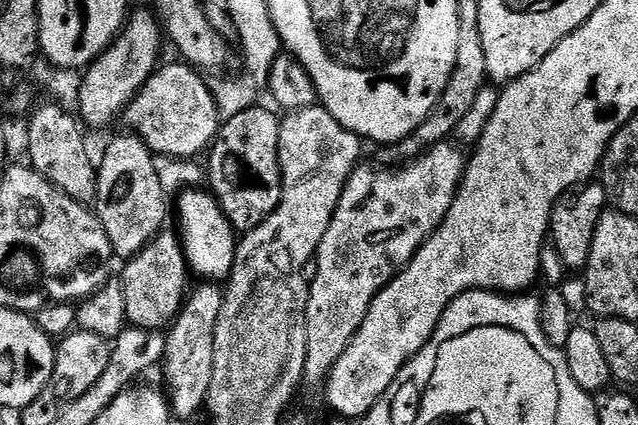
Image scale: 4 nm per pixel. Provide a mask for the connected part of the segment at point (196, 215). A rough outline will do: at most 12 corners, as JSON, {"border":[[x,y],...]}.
{"border":[[178,195],[186,267],[207,282],[233,270],[237,234],[215,197]]}

